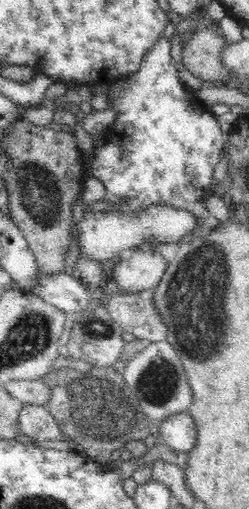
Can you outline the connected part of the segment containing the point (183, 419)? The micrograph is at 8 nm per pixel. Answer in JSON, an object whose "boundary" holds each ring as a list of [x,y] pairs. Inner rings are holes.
{"boundary":[[[189,411],[165,418],[160,423],[159,440],[177,452],[189,453],[197,442],[197,429]]]}

